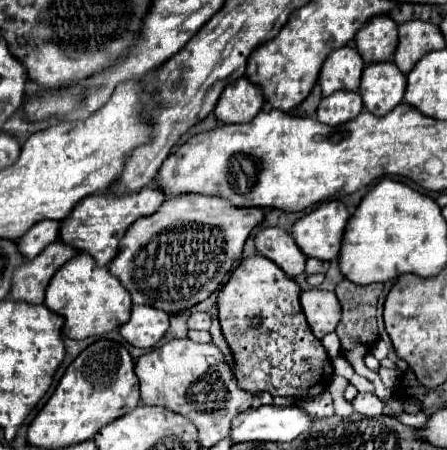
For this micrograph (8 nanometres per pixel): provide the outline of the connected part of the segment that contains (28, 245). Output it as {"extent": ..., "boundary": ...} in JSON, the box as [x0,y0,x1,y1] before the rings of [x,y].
{"extent":[19,221,59,259],"boundary":[[[39,221],[19,239],[19,251],[25,253],[27,259],[37,257],[49,243],[59,239],[59,227],[59,221]]]}

